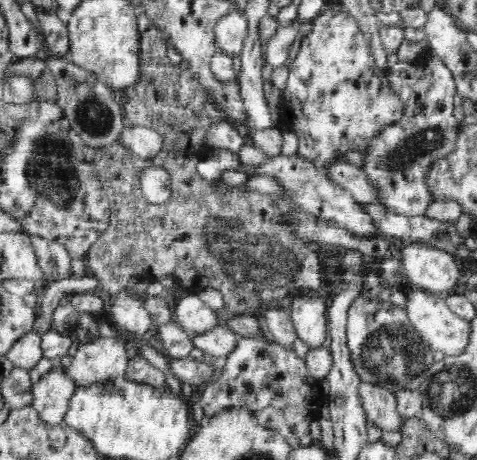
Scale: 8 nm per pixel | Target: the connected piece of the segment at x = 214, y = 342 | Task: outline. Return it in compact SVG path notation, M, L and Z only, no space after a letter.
M217 325L217 327L206 331L204 334L191 336L193 348L201 349L203 353L209 353L221 362L224 360L235 345L237 345L238 336L231 333L231 330Z

